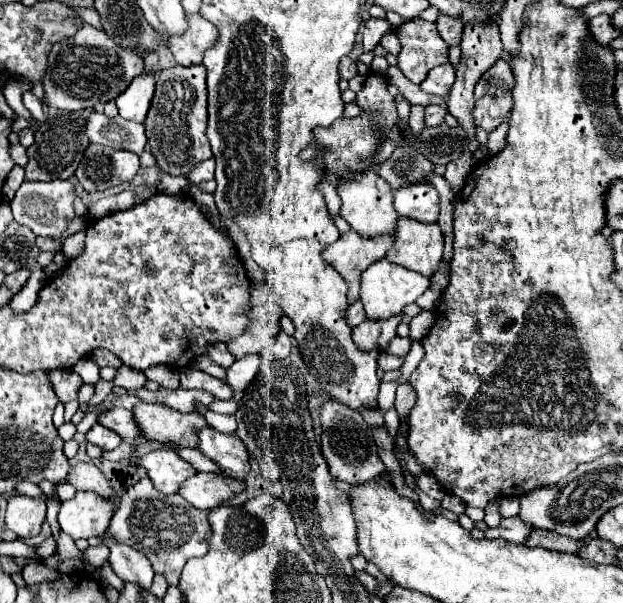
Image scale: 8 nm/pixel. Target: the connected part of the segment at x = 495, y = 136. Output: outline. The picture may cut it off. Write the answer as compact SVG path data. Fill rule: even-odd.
M502 123L498 129L494 129L488 137L488 149L490 153L498 153L498 149L502 149L506 145L506 131L508 131L508 123Z

